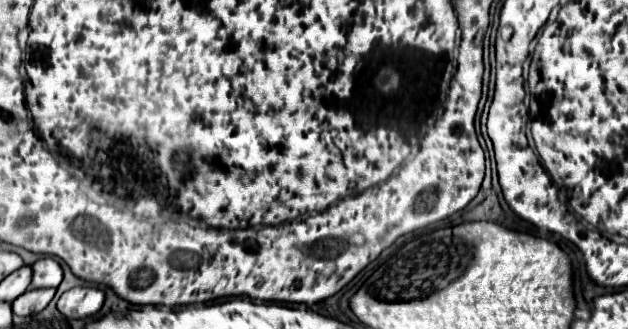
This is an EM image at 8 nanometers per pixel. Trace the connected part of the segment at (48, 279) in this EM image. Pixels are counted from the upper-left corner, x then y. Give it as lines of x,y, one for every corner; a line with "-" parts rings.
42,258
34,266
34,284
30,288
58,288
62,282
62,266
54,258

